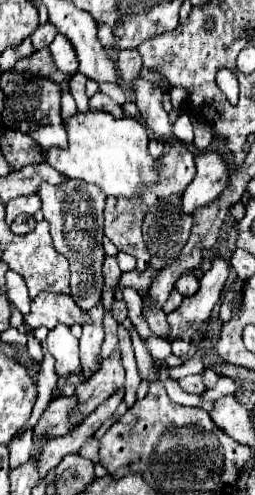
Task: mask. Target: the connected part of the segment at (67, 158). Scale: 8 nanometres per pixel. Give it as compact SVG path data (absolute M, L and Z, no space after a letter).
M76 112L64 120L68 132L68 148L50 148L47 162L68 178L76 178L88 184L96 184L106 196L132 198L140 194L146 184L154 184L158 174L154 170L154 158L148 154L148 132L134 118L112 118L106 112Z

